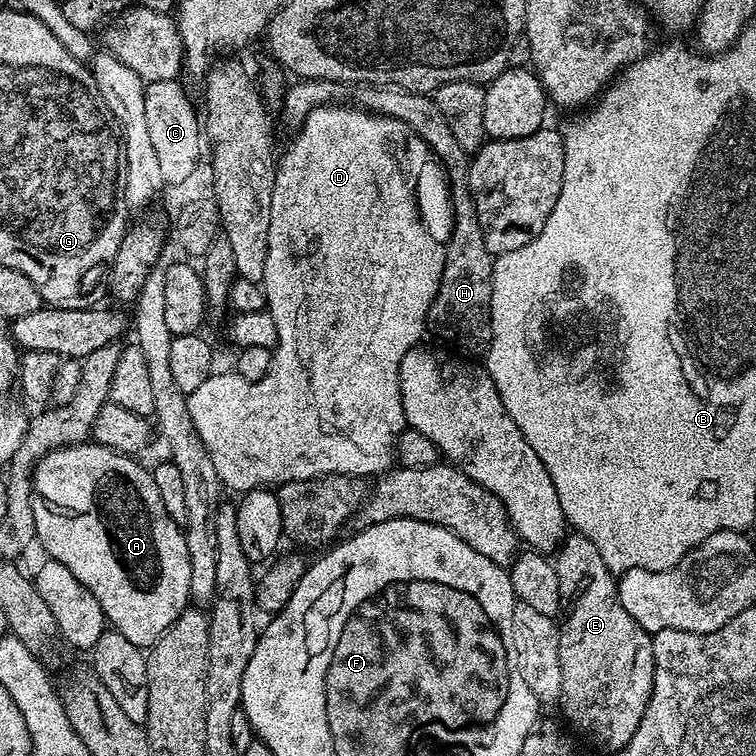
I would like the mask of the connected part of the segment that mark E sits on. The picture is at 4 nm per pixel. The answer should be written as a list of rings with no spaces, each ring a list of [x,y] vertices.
[[[580,532],[565,535],[554,556],[555,568],[560,589],[560,602],[564,624],[559,625],[558,660],[562,662],[562,694],[559,707],[564,707],[564,716],[589,740],[612,754],[619,754],[634,738],[642,714],[650,702],[654,686],[654,650],[653,633],[642,630],[620,601],[618,580],[612,571],[602,562],[602,554],[594,547],[594,542]]]

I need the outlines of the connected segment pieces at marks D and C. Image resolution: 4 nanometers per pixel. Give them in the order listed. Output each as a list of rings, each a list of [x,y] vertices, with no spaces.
[[[329,102],[329,103],[327,103],[327,104],[321,104],[321,105],[320,105],[320,107],[318,107],[318,108],[316,108],[316,109],[315,109],[315,110],[313,110],[313,111],[312,111],[312,112],[311,112],[311,113],[310,113],[310,114],[309,114],[309,115],[308,115],[308,117],[306,117],[306,119],[304,119],[304,121],[303,121],[303,122],[301,122],[301,123],[300,123],[300,124],[299,124],[299,125],[298,125],[298,127],[297,127],[297,128],[296,128],[296,129],[295,129],[295,132],[296,132],[296,137],[294,137],[294,138],[293,138],[293,140],[292,140],[292,145],[290,145],[290,146],[289,146],[289,148],[288,148],[288,149],[286,149],[286,150],[285,150],[285,152],[284,152],[284,156],[283,156],[283,152],[282,152],[282,155],[281,155],[281,156],[280,156],[280,157],[279,157],[279,160],[278,160],[278,163],[277,163],[277,165],[276,165],[276,177],[275,177],[275,178],[274,178],[274,198],[273,198],[273,200],[271,200],[271,201],[270,201],[270,242],[269,242],[269,243],[268,243],[268,245],[267,245],[267,246],[266,246],[266,270],[265,270],[265,271],[264,271],[264,278],[263,278],[263,281],[262,281],[262,287],[263,287],[263,290],[264,290],[264,295],[265,295],[265,297],[266,297],[266,311],[268,311],[268,313],[269,313],[269,314],[271,314],[271,316],[272,316],[272,318],[273,318],[273,320],[274,320],[274,322],[275,322],[275,323],[276,323],[276,324],[277,324],[277,344],[276,344],[276,346],[275,346],[275,348],[273,348],[273,349],[272,349],[272,361],[271,361],[271,362],[270,362],[270,366],[269,366],[269,367],[268,367],[268,372],[267,372],[267,374],[266,374],[266,375],[265,375],[265,376],[264,376],[264,377],[263,377],[263,378],[261,378],[261,379],[260,379],[260,380],[259,380],[259,381],[258,381],[258,382],[254,382],[254,383],[253,383],[253,384],[251,384],[251,383],[250,383],[250,382],[249,382],[249,380],[247,380],[247,379],[246,379],[246,378],[242,378],[242,377],[241,377],[241,376],[237,376],[237,375],[236,375],[236,373],[235,373],[235,371],[232,371],[232,370],[228,370],[228,372],[224,372],[224,373],[222,373],[222,374],[221,374],[221,376],[219,376],[219,374],[213,374],[213,375],[211,375],[211,376],[208,376],[208,377],[207,377],[207,378],[206,378],[206,382],[202,382],[202,386],[198,386],[198,387],[197,387],[197,388],[193,388],[193,389],[192,389],[192,391],[191,391],[191,392],[189,392],[189,393],[187,393],[187,397],[188,397],[188,410],[189,410],[189,412],[190,412],[190,422],[192,422],[192,423],[193,423],[193,424],[194,424],[194,430],[196,430],[196,431],[197,431],[197,432],[198,432],[198,438],[200,438],[200,439],[201,439],[201,440],[202,440],[202,442],[203,442],[203,443],[204,443],[204,446],[205,446],[205,448],[206,448],[206,450],[207,450],[207,451],[208,451],[208,453],[209,453],[209,454],[210,454],[210,459],[211,459],[211,460],[213,460],[213,461],[214,461],[214,470],[218,470],[218,478],[219,478],[219,479],[220,479],[220,482],[221,482],[221,485],[223,485],[223,487],[224,487],[224,488],[225,488],[225,489],[228,489],[228,488],[233,488],[233,490],[234,490],[234,491],[236,491],[236,494],[243,494],[243,493],[246,493],[246,492],[249,492],[249,491],[250,491],[250,490],[254,490],[254,489],[255,489],[255,488],[267,488],[267,489],[269,489],[269,490],[272,490],[272,489],[275,489],[275,488],[276,488],[276,487],[277,487],[277,486],[279,486],[279,485],[281,485],[281,484],[285,484],[285,483],[286,483],[286,482],[298,482],[298,481],[299,481],[299,480],[309,480],[309,479],[310,479],[310,478],[318,478],[318,477],[319,477],[319,476],[358,476],[358,477],[361,477],[361,478],[376,478],[376,477],[379,477],[379,476],[380,476],[380,475],[381,475],[381,474],[383,474],[383,473],[385,473],[385,472],[387,472],[387,471],[389,471],[389,469],[391,469],[391,468],[392,468],[392,467],[393,467],[393,464],[394,464],[394,461],[395,461],[395,460],[396,460],[396,459],[397,459],[397,440],[398,440],[398,438],[399,438],[399,436],[400,436],[400,435],[401,435],[401,434],[403,434],[403,432],[404,432],[404,430],[405,430],[405,429],[406,429],[406,421],[405,421],[405,419],[404,419],[404,410],[403,410],[403,408],[402,408],[402,390],[401,390],[401,389],[400,389],[400,367],[401,367],[401,366],[402,366],[402,358],[406,358],[406,354],[407,354],[407,353],[408,353],[408,351],[409,351],[409,350],[410,350],[410,349],[411,349],[411,348],[415,348],[415,347],[417,347],[417,345],[419,345],[419,344],[420,344],[420,343],[421,343],[421,340],[420,340],[420,335],[422,335],[422,334],[423,334],[423,332],[424,332],[424,328],[425,328],[425,332],[426,332],[426,325],[427,325],[427,324],[428,324],[428,323],[429,323],[429,320],[430,320],[430,313],[431,313],[431,311],[432,311],[432,303],[433,303],[433,302],[434,302],[434,298],[435,298],[435,297],[436,297],[436,295],[437,295],[437,294],[438,294],[438,286],[439,286],[439,285],[440,285],[440,283],[441,283],[441,282],[442,282],[442,270],[443,270],[443,269],[444,269],[444,263],[445,263],[445,262],[446,262],[446,254],[445,254],[445,253],[444,253],[444,250],[445,250],[445,245],[444,245],[444,244],[443,244],[443,243],[440,243],[440,242],[438,242],[438,241],[435,241],[435,240],[434,240],[434,237],[433,237],[433,235],[431,235],[431,234],[430,234],[430,231],[429,231],[429,230],[428,230],[428,229],[427,229],[427,228],[426,228],[426,226],[425,226],[425,225],[424,225],[424,224],[423,224],[423,220],[422,220],[422,218],[421,218],[421,217],[420,217],[420,214],[419,214],[419,208],[418,208],[418,206],[417,206],[417,205],[416,205],[416,187],[417,187],[417,186],[418,186],[418,176],[419,176],[419,175],[420,175],[420,173],[421,173],[421,171],[422,171],[422,164],[423,164],[423,163],[426,163],[426,161],[428,161],[428,160],[429,160],[429,159],[430,159],[430,153],[429,153],[429,150],[428,150],[428,147],[427,147],[427,146],[426,146],[426,142],[422,142],[422,138],[421,138],[421,137],[420,137],[420,135],[418,135],[418,134],[417,134],[417,132],[416,132],[416,131],[415,131],[415,130],[413,130],[413,129],[412,129],[412,128],[411,128],[411,127],[410,127],[410,126],[408,126],[408,125],[407,125],[407,124],[406,124],[406,122],[402,122],[402,121],[401,121],[401,120],[399,120],[399,119],[398,119],[398,118],[390,118],[390,117],[389,117],[389,116],[377,116],[377,115],[376,115],[376,113],[374,113],[374,112],[370,112],[370,111],[367,111],[367,110],[365,110],[365,109],[364,109],[364,108],[363,108],[363,107],[360,107],[360,106],[357,106],[357,108],[347,108],[347,106],[346,106],[346,105],[344,105],[344,104],[336,104],[336,103],[337,103],[337,102]]]
[[[179,79],[163,80],[148,84],[144,90],[150,143],[154,145],[162,178],[168,186],[184,184],[195,174],[196,163],[200,160],[200,144],[202,148],[202,120],[198,108],[196,110],[192,105],[187,90],[180,83]]]

